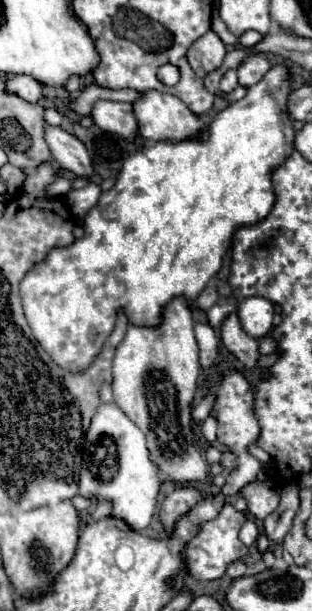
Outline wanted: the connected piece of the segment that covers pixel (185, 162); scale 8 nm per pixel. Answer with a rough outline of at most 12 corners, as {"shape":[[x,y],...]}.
{"shape":[[289,68],[209,140],[131,154],[83,238],[21,280],[85,372],[119,312],[195,302],[293,152]]}

